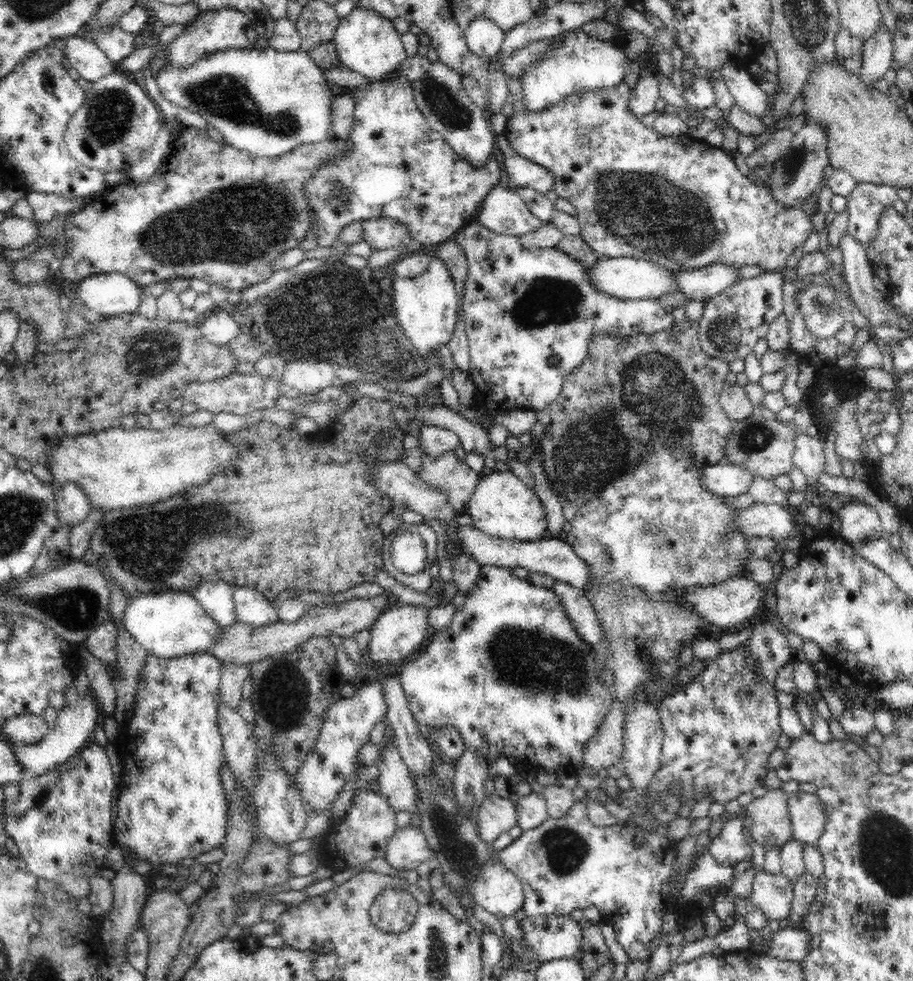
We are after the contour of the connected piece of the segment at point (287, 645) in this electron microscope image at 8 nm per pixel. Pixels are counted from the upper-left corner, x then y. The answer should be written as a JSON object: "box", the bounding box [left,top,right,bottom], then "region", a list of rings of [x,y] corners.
{"box":[206,595,389,666],"region":[[[378,595],[369,599],[357,597],[332,605],[311,605],[307,611],[297,620],[286,623],[280,619],[266,626],[252,626],[236,621],[232,626],[224,627],[222,636],[216,644],[212,644],[206,653],[210,653],[224,663],[242,664],[249,666],[252,662],[264,660],[284,652],[288,654],[294,648],[304,644],[312,636],[330,637],[337,635],[342,640],[352,637],[359,630],[369,629],[373,622],[389,607],[386,595]]]}

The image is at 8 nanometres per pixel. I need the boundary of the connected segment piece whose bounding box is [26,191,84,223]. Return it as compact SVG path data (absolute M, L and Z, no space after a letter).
M29 191L28 203L32 207L33 214L39 222L50 222L56 214L64 216L82 208L84 199L66 199L56 194L45 194L38 191Z

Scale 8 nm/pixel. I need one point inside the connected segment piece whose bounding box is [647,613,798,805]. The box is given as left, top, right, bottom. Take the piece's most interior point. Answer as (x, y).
(719, 731)

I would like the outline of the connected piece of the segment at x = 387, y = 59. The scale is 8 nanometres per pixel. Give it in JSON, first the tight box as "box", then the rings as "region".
{"box":[332,7,406,82],"region":[[[354,7],[350,15],[340,19],[332,43],[336,45],[342,67],[354,70],[374,82],[393,77],[405,62],[406,48],[400,38],[392,19],[374,10]]]}

